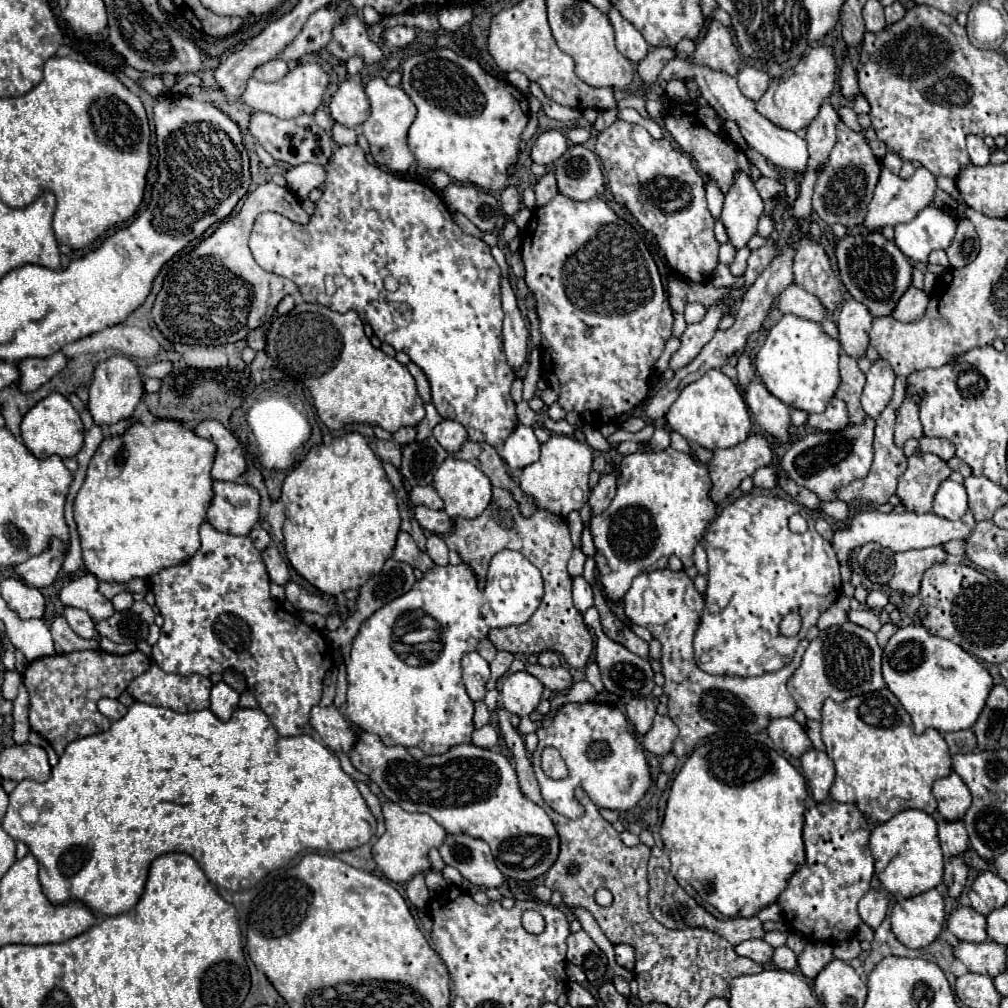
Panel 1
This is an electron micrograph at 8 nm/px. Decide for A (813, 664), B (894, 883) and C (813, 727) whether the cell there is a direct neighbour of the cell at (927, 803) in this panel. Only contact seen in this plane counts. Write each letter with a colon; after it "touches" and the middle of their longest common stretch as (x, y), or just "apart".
A: touches (845, 699)
B: touches (907, 809)
C: touches (821, 737)

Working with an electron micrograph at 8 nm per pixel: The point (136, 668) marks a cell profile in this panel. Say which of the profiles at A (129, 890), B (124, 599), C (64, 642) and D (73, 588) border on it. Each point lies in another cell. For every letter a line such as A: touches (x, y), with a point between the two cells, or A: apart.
A: touches (85, 736)
B: apart
C: touches (78, 650)
D: apart

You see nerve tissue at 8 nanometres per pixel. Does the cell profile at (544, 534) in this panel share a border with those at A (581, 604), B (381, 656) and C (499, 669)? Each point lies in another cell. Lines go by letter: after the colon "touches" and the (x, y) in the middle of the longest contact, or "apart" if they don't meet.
A: touches (572, 599)
B: touches (486, 574)
C: touches (508, 651)

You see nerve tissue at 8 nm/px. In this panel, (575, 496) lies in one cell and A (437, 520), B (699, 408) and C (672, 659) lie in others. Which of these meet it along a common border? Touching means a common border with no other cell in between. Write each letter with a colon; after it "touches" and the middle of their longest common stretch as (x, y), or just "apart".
A: apart
B: apart
C: apart

